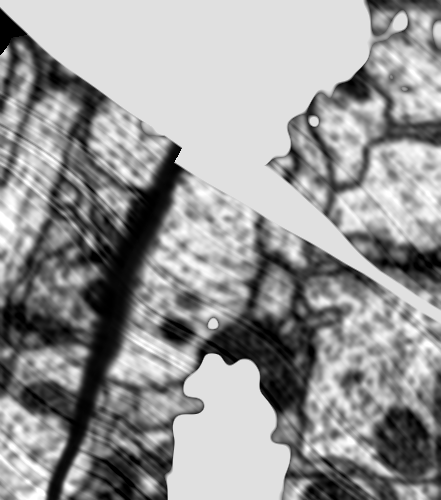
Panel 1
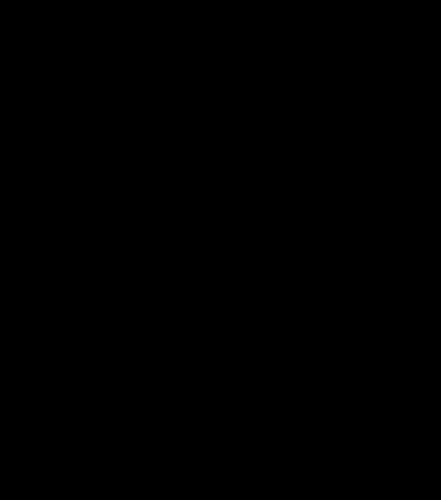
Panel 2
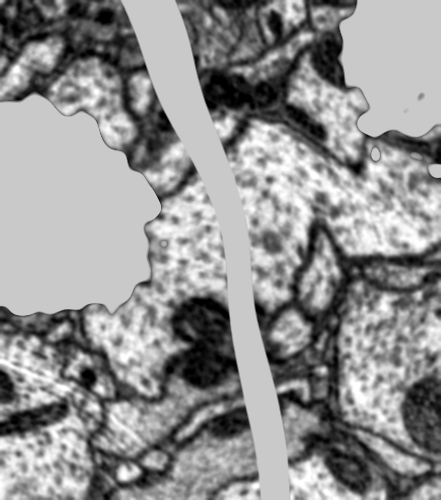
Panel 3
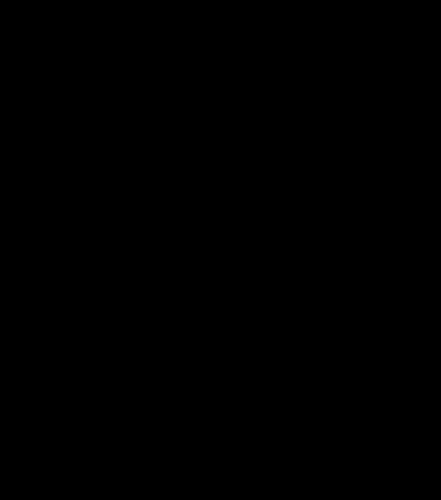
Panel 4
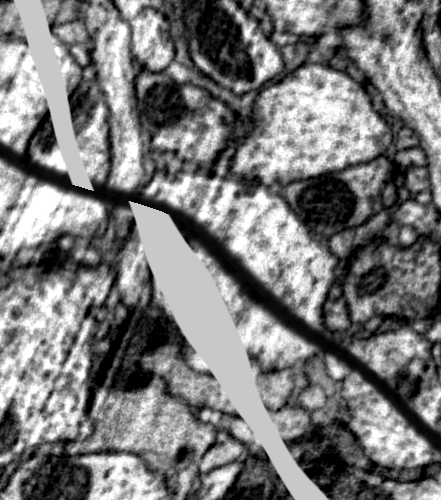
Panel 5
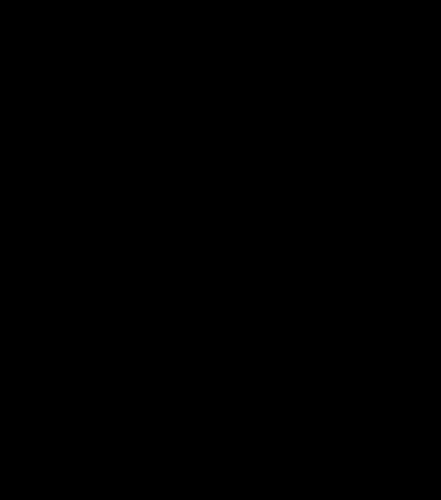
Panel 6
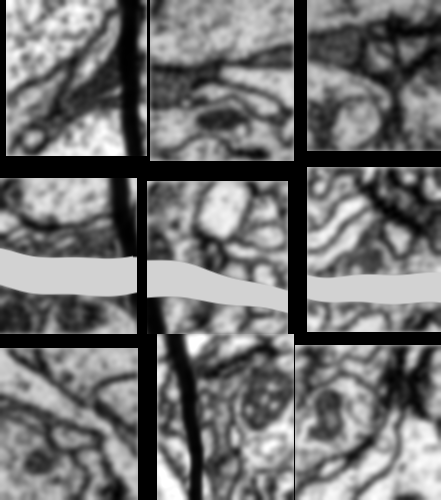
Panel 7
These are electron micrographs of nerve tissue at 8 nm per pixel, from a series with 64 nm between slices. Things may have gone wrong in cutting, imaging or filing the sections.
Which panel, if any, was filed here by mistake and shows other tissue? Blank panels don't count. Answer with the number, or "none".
7

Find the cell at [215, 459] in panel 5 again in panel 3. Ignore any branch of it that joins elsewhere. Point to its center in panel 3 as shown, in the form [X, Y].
[157, 462]

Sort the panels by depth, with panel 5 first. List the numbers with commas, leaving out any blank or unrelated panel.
5, 1, 3

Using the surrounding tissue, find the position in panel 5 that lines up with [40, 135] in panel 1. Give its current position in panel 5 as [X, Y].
[437, 114]

